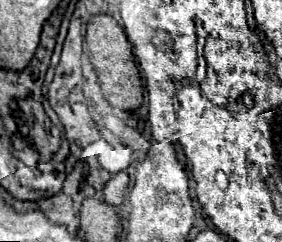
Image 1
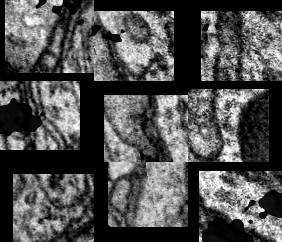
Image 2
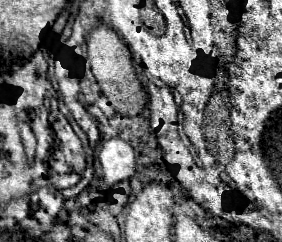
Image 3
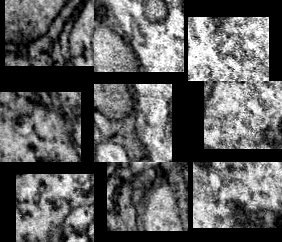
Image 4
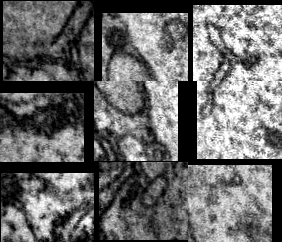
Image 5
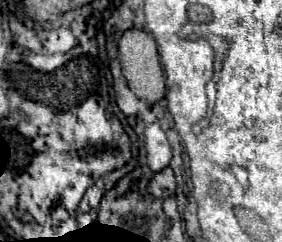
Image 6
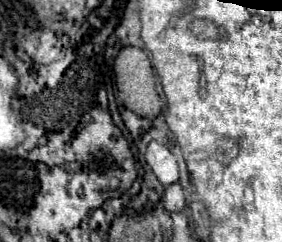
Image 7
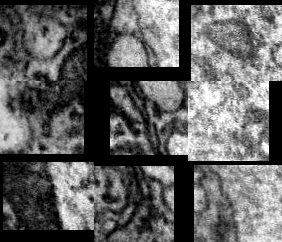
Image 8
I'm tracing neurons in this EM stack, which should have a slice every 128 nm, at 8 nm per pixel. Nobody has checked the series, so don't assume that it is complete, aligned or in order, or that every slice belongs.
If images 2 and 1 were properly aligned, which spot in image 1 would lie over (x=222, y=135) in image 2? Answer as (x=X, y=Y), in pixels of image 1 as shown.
(x=259, y=141)

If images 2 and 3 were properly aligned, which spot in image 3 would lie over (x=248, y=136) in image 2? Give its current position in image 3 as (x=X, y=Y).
(x=263, y=143)

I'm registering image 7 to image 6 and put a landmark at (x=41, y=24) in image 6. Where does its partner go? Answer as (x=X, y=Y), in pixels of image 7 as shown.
(x=29, y=44)

